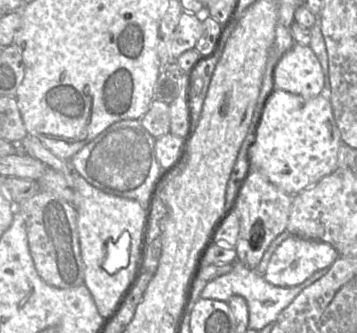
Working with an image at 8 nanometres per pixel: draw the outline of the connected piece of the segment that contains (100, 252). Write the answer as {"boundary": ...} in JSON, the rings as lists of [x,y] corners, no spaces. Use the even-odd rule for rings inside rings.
{"boundary":[[[27,136],[20,144],[21,150],[51,168],[62,173],[70,180],[75,190],[75,199],[71,203],[77,211],[77,229],[79,235],[80,250],[85,265],[84,285],[91,292],[97,309],[102,317],[111,315],[119,305],[127,290],[132,285],[139,268],[139,262],[144,245],[146,227],[148,225],[151,206],[142,205],[135,200],[105,193],[77,175],[69,161],[60,159],[54,155],[42,142],[33,136]]]}

